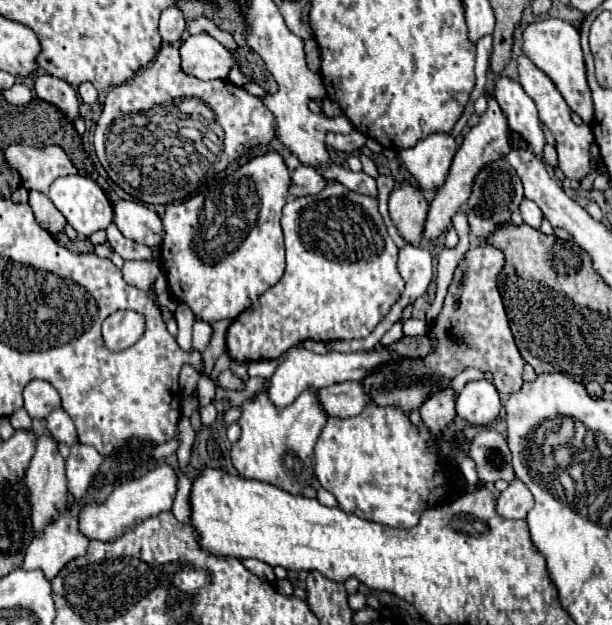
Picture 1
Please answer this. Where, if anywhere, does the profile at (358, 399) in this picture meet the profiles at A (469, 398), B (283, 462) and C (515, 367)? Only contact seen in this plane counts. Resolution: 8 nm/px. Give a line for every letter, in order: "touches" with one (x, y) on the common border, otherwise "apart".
A: apart
B: touches (321, 404)
C: touches (367, 391)

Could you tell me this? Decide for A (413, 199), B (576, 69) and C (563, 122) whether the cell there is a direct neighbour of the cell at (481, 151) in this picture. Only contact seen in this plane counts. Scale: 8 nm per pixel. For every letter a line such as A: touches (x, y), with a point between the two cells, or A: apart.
A: touches (424, 223)
B: apart
C: apart

